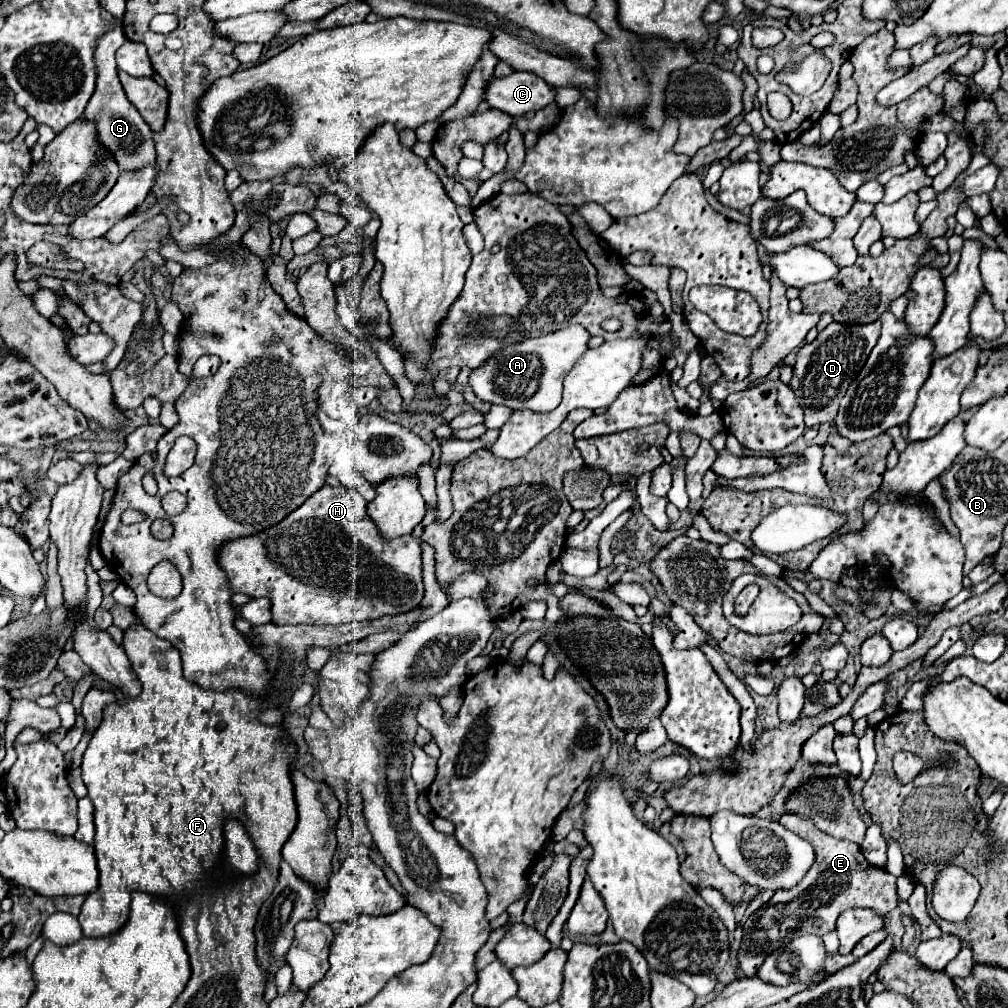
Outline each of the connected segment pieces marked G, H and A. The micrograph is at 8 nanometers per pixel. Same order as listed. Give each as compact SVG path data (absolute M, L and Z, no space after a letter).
M100 9L104 21L108 21L108 33L104 33L104 37L100 37L100 41L96 41L96 53L94 53L94 65L96 65L96 89L92 93L92 99L86 105L84 117L86 119L94 119L98 125L98 139L104 147L110 149L110 153L114 155L114 159L118 161L122 171L130 171L130 169L138 169L146 163L152 163L156 159L156 151L154 151L154 141L152 141L152 129L148 123L142 121L140 111L128 101L120 81L118 81L118 69L116 69L116 61L114 61L114 53L116 49L126 41L124 37L124 29L122 29L122 21L114 19L112 13L104 13L104 9Z
M324 485L320 491L316 491L304 505L300 505L300 509L292 511L282 523L262 531L260 535L254 537L242 537L238 541L232 541L228 545L224 545L224 549L220 549L220 567L228 573L230 585L234 593L248 593L250 597L268 597L272 601L272 623L276 625L296 625L296 623L316 623L316 625L340 625L340 623L348 623L348 621L366 621L366 619L378 619L382 615L396 615L396 613L406 613L414 607L420 605L422 597L424 597L424 585L422 585L422 539L414 537L414 535L404 535L404 537L396 537L396 541L384 541L384 537L380 537L380 531L376 529L376 525L372 525L372 521L368 521L368 513L366 513L366 501L364 497L354 491L348 489L344 485L338 487L328 487Z
M568 325L538 339L510 343L492 359L488 359L482 367L472 371L470 385L478 399L494 405L552 411L562 401L564 377L568 375L568 369L572 369L572 365L576 365L576 361L588 351L590 337L592 335L582 325Z

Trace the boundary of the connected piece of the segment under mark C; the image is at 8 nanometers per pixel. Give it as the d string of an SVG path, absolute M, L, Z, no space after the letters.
M514 71L508 77L492 77L486 89L486 103L512 117L534 115L554 103L556 91L534 73Z

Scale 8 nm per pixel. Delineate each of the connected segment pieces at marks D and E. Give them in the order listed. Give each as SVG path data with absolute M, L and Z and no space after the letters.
M834 321L824 331L820 331L812 343L806 343L798 351L790 387L796 393L798 405L804 409L806 427L834 421L840 397L844 397L844 389L848 389L850 381L864 367L864 361L868 359L878 337L880 337L880 321L868 325L840 325Z
M786 813L780 817L779 823L814 845L816 863L806 873L806 877L798 883L802 887L796 887L792 891L776 891L772 895L774 901L768 901L746 919L744 937L738 951L740 975L744 977L756 977L760 965L764 963L764 957L784 947L788 941L792 941L792 937L810 935L810 933L822 937L834 931L836 919L844 909L870 907L880 915L888 915L898 905L896 877L868 863L856 843L834 839L828 833L816 829L812 821L802 819L798 815Z

